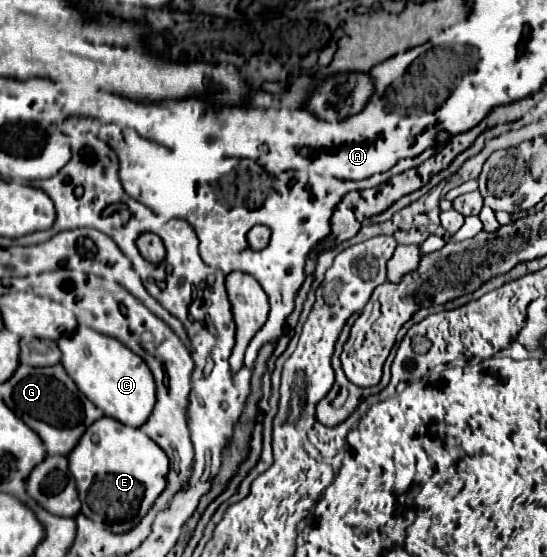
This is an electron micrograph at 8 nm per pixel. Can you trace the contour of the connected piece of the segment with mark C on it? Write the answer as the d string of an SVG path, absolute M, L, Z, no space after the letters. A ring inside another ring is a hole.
M77 327L73 335L65 335L65 339L57 341L57 345L63 353L61 363L77 387L81 387L81 391L101 411L105 411L107 417L113 417L131 427L141 427L141 423L147 421L155 405L155 379L147 363L137 353L127 349L121 341L89 327Z

